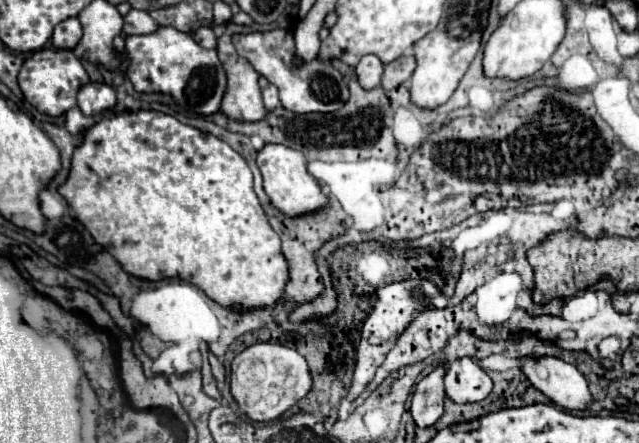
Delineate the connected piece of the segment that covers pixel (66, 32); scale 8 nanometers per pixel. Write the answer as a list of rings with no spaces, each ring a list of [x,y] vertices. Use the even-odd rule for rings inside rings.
[[[67,18],[63,22],[59,22],[55,26],[55,32],[53,32],[53,46],[55,48],[75,48],[79,44],[83,36],[83,28],[81,28],[81,22],[77,18]]]

